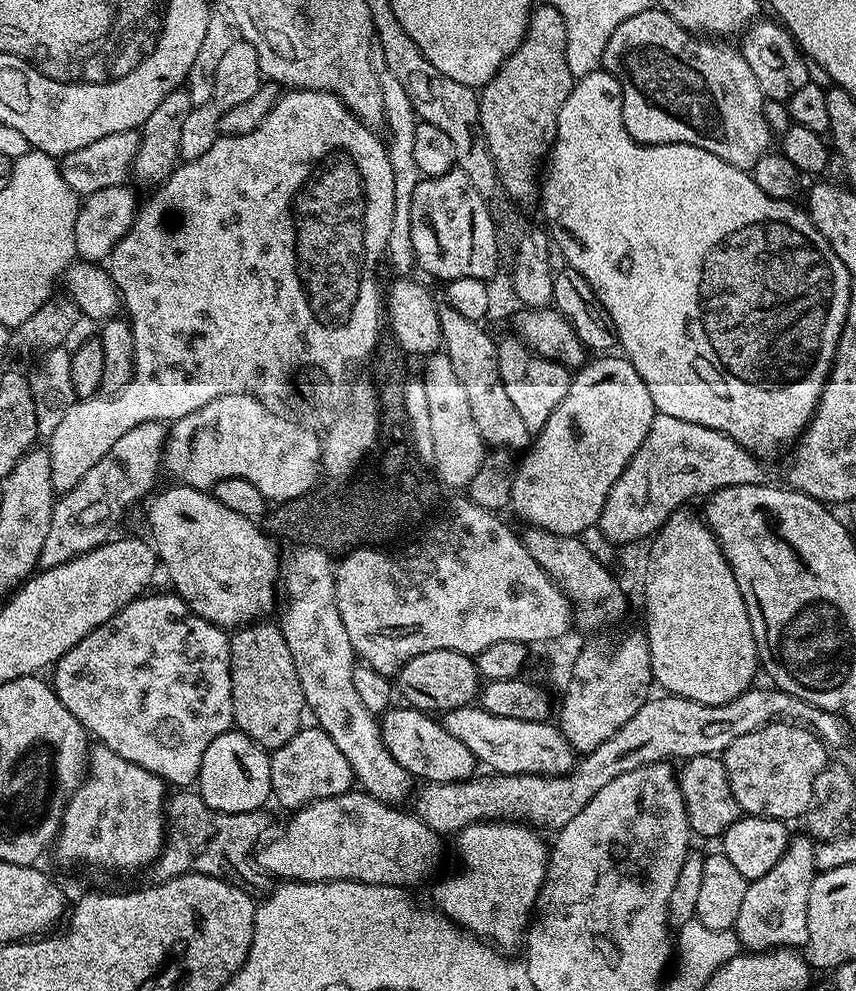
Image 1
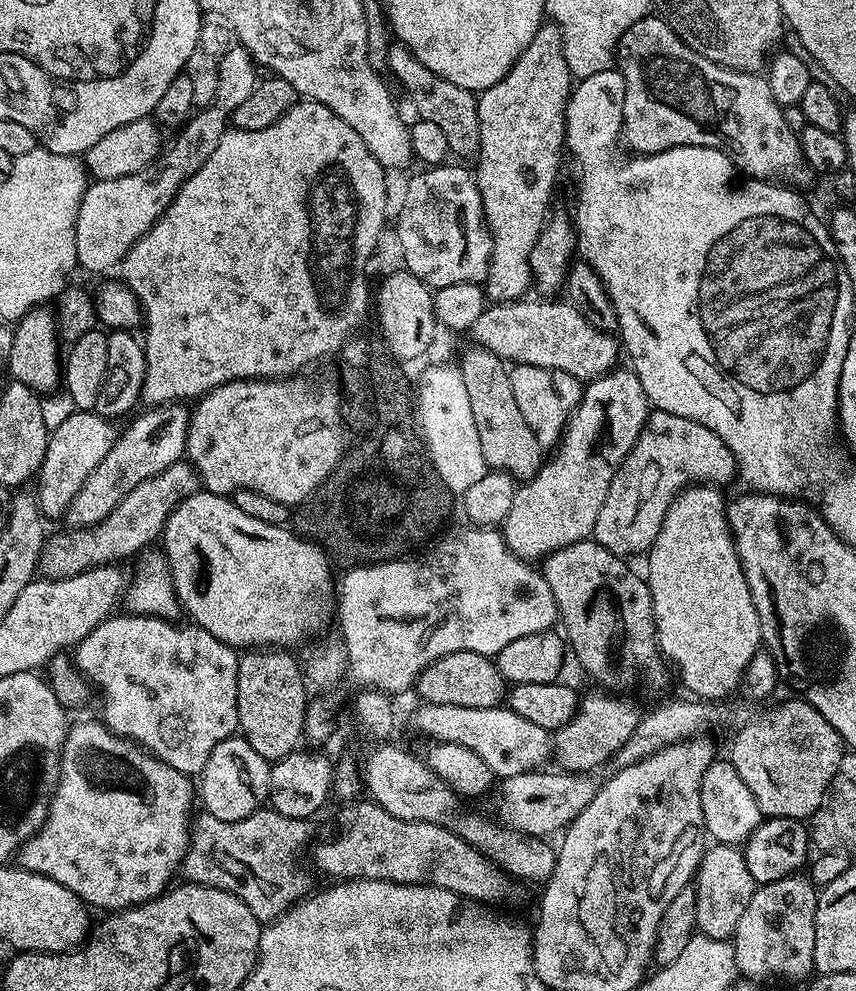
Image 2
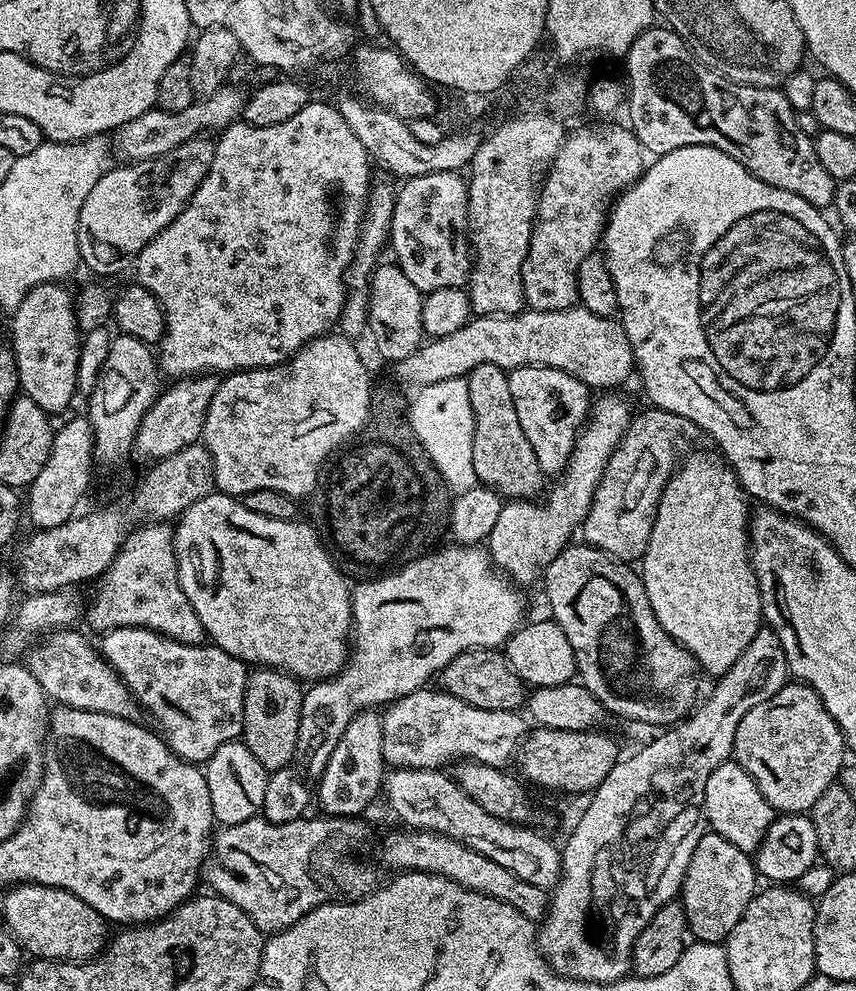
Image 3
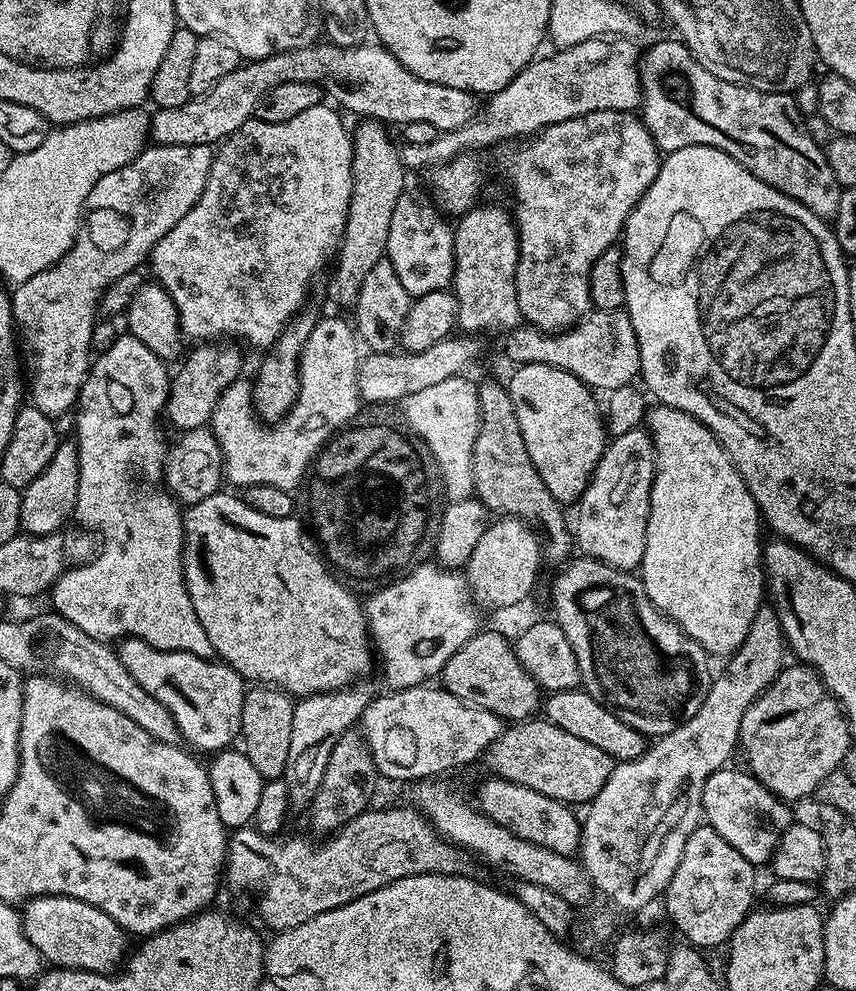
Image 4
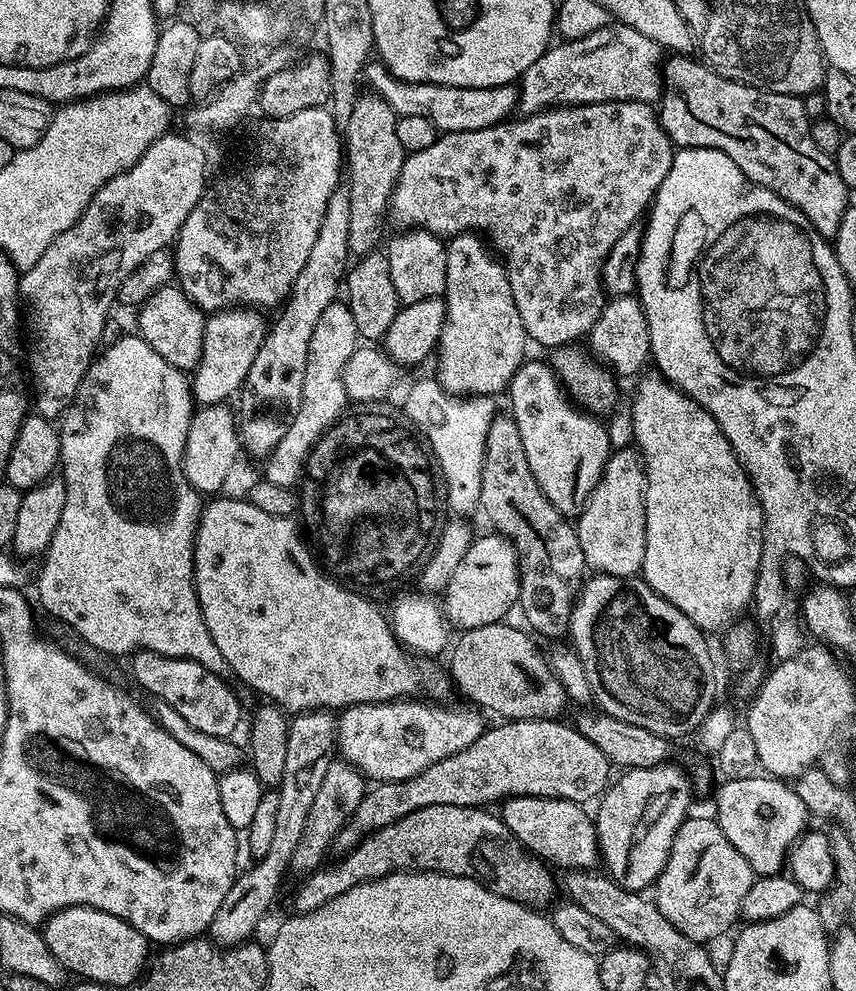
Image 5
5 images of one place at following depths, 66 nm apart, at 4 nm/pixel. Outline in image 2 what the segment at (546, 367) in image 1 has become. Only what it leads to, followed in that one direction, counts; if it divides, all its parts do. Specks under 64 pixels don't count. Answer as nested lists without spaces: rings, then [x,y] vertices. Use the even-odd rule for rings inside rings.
[[[512,364],[508,377],[510,390],[514,390],[514,402],[518,402],[518,410],[522,410],[526,426],[534,430],[541,449],[555,449],[568,419],[572,416],[572,411],[580,404],[581,380],[562,370],[550,370],[530,364]]]

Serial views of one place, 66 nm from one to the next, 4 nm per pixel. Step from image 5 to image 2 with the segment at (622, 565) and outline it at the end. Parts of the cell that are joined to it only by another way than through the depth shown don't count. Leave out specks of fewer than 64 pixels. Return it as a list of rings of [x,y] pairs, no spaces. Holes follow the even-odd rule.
[[[659,410],[649,411],[648,421],[638,434],[630,454],[618,466],[614,478],[610,482],[610,490],[606,490],[606,502],[602,502],[602,510],[598,510],[598,522],[594,522],[592,536],[596,543],[621,558],[647,553],[652,547],[654,538],[658,538],[658,530],[662,530],[662,522],[666,518],[666,510],[676,501],[677,496],[685,488],[692,486],[724,486],[727,480],[736,480],[738,469],[734,454],[730,454],[730,446],[714,434],[714,430],[706,430],[698,422],[690,422],[690,418],[678,418],[678,414],[670,414]]]

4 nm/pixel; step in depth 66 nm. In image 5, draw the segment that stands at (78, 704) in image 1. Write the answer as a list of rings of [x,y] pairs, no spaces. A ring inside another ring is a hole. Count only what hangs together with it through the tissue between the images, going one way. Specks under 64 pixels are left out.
[[[143,650],[135,653],[131,660],[133,678],[152,695],[150,697],[168,703],[194,730],[225,738],[233,735],[231,732],[240,724],[240,702],[224,676],[206,670],[206,666],[198,666],[193,660]]]

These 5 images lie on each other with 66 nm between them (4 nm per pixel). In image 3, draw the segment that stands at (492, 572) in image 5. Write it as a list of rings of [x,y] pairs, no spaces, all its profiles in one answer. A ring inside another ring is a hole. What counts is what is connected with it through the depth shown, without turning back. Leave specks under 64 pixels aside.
[[[600,394],[595,397],[570,462],[553,483],[557,484],[547,489],[543,497],[544,504],[536,504],[540,502],[535,499],[508,500],[502,506],[502,514],[498,514],[498,522],[494,522],[494,530],[490,530],[486,541],[487,553],[513,585],[525,586],[535,580],[537,583],[550,562],[554,562],[554,558],[558,558],[558,554],[568,547],[575,537],[572,535],[575,532],[577,535],[583,525],[590,502],[594,502],[598,482],[602,482],[606,462],[610,462],[610,454],[614,454],[624,431],[632,423],[633,409],[628,409],[627,402],[616,395],[620,394]]]

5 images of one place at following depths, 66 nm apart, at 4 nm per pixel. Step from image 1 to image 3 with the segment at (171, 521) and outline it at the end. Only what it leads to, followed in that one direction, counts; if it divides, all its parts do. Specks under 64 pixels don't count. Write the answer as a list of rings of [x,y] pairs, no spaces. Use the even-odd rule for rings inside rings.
[[[213,491],[212,495],[194,502],[194,506],[186,509],[175,521],[176,565],[182,594],[186,594],[190,606],[194,606],[194,614],[198,614],[198,622],[202,622],[205,637],[211,643],[226,650],[226,654],[244,661],[245,665],[278,668],[281,672],[295,676],[301,682],[315,682],[335,676],[348,662],[352,635],[352,593],[350,584],[344,581],[345,573],[330,555],[321,533],[319,536],[310,525],[303,524],[302,520],[297,518],[278,522],[278,518],[266,518],[263,514],[254,514],[254,510],[246,510],[244,503],[235,496],[226,496],[222,492]]]

